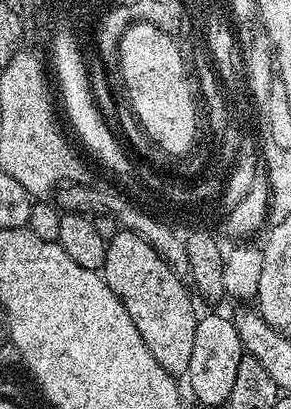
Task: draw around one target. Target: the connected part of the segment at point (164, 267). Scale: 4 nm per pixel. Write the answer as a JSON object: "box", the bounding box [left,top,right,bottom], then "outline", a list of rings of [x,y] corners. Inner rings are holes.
{"box":[103,229,199,376],"outline":[[[118,229],[109,242],[103,277],[115,296],[119,296],[123,308],[127,308],[127,316],[135,320],[135,328],[139,328],[143,342],[151,348],[151,354],[159,360],[161,367],[174,376],[187,375],[199,314],[193,311],[190,291],[183,278],[147,239],[123,229]]]}

